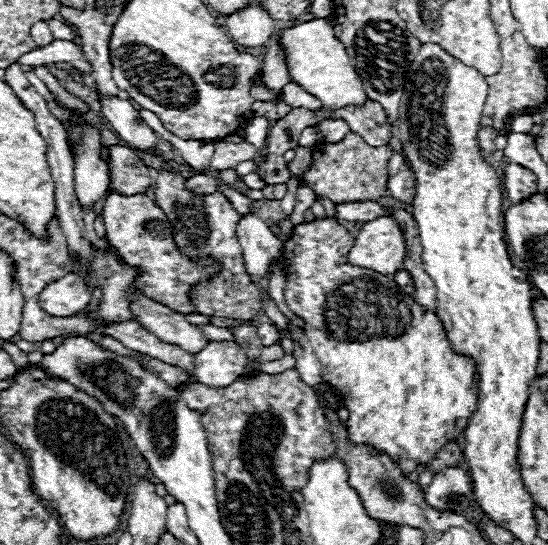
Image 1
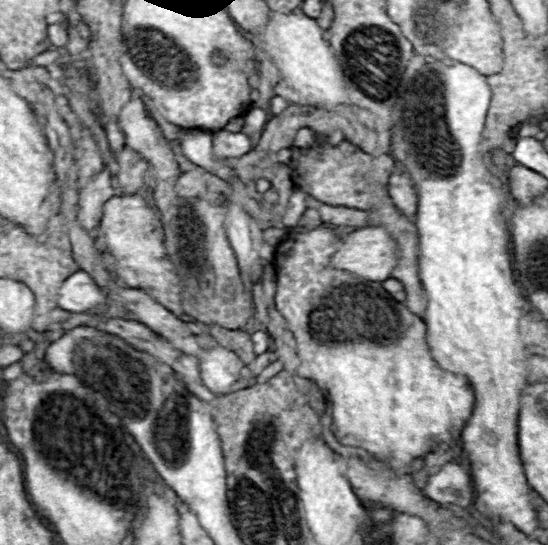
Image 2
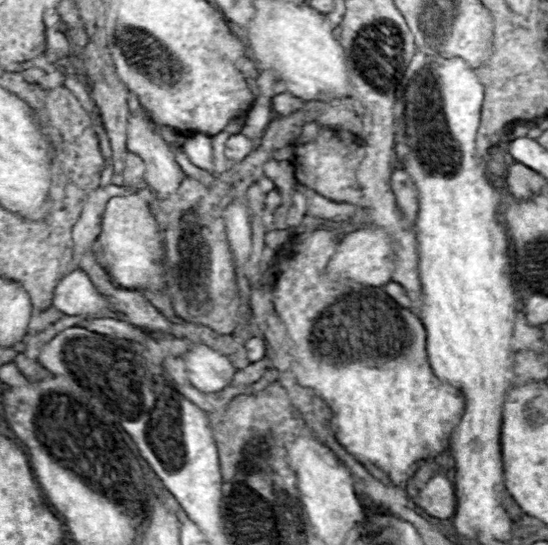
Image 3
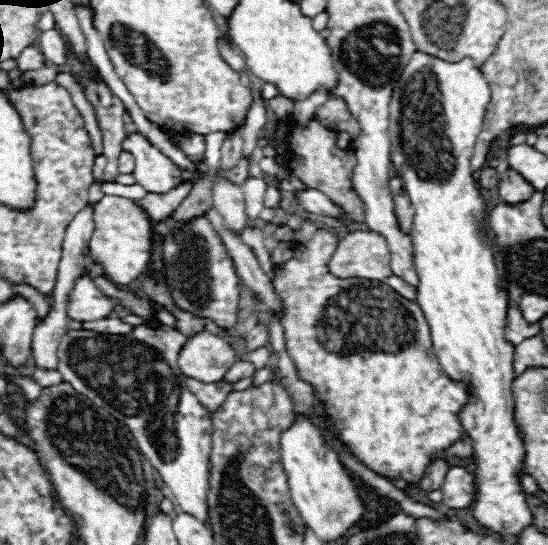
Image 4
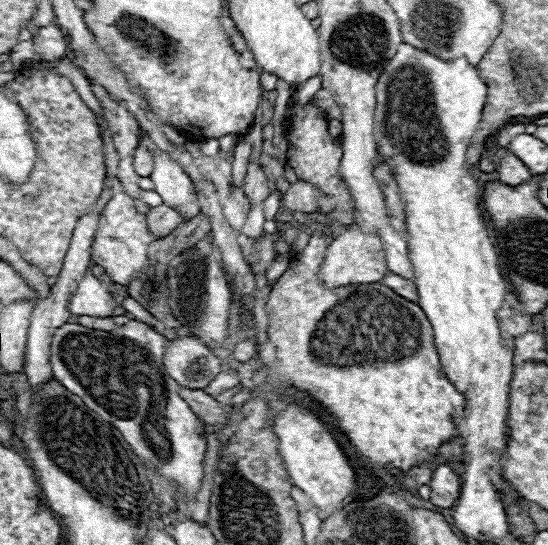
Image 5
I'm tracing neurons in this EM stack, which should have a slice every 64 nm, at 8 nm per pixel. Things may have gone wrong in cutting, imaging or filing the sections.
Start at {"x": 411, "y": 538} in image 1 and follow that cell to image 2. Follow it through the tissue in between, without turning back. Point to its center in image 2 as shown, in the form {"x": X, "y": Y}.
{"x": 410, "y": 529}

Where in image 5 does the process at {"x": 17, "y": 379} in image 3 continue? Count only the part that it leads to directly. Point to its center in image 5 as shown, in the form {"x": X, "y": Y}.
{"x": 23, "y": 402}

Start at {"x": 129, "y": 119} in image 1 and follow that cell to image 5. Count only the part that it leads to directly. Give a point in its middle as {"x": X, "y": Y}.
{"x": 171, "y": 182}

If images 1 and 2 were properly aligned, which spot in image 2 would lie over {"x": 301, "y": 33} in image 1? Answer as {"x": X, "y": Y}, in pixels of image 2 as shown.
{"x": 294, "y": 29}

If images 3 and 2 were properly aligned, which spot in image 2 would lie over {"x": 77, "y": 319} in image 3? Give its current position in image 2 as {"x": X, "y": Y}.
{"x": 85, "y": 318}

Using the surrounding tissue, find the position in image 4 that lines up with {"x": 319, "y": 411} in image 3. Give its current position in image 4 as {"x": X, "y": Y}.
{"x": 321, "y": 403}

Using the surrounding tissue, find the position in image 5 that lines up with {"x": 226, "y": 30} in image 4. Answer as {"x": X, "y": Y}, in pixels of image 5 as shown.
{"x": 239, "y": 18}

